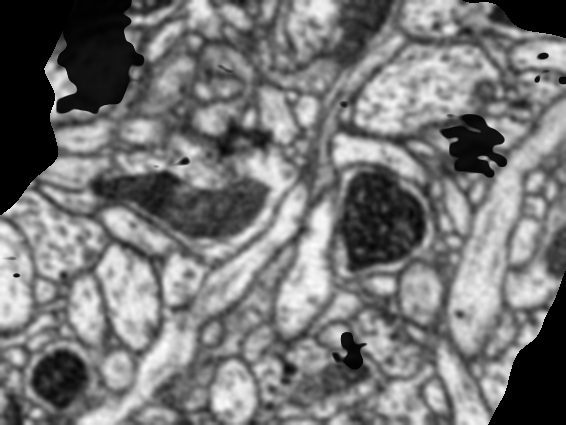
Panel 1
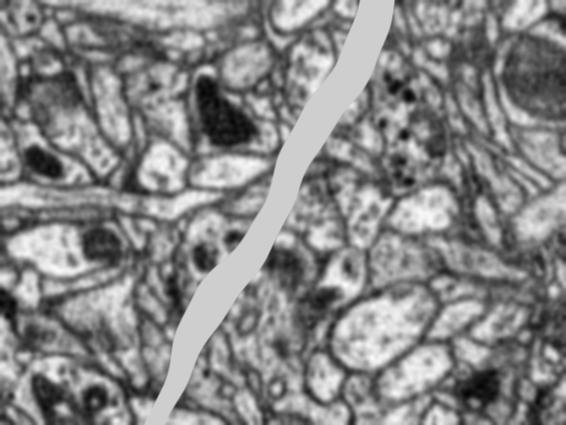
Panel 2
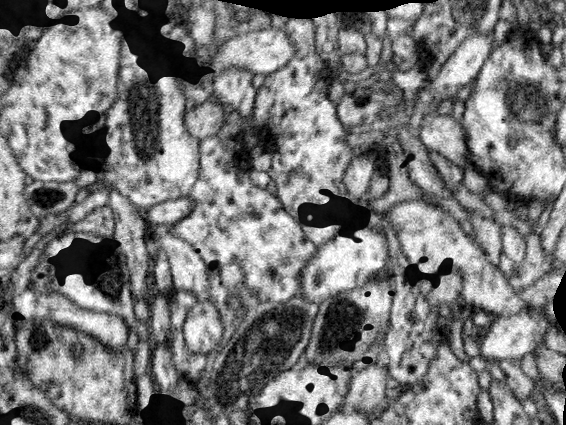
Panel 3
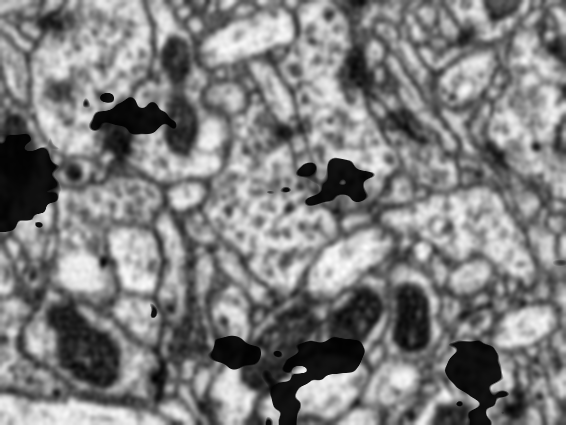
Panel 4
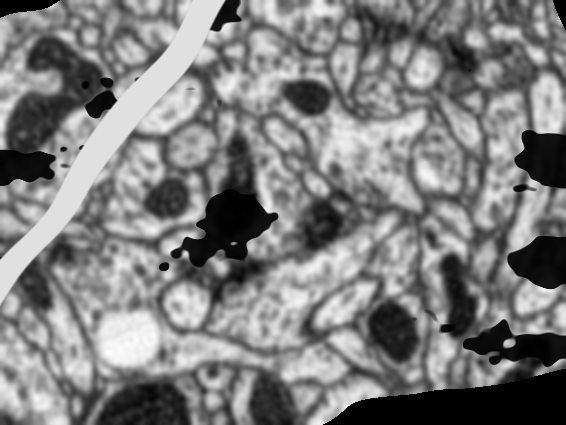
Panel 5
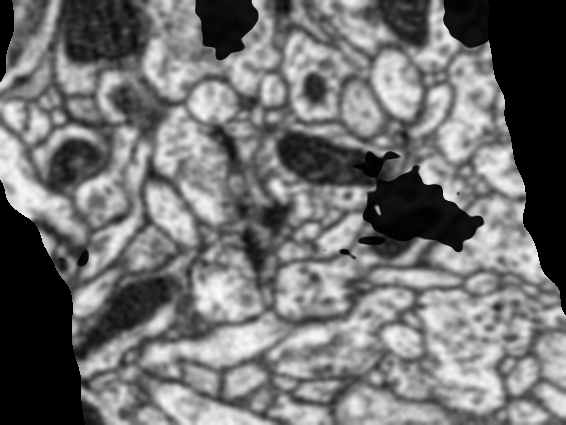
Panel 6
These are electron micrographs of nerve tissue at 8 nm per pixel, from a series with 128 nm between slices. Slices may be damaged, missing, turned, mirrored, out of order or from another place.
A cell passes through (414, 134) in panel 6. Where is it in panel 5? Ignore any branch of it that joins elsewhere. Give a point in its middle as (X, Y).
(128, 48)

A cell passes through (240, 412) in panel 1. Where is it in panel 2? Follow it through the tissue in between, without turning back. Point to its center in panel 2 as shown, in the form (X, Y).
(426, 213)

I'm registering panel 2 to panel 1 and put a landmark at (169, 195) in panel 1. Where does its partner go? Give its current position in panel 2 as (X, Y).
(281, 326)

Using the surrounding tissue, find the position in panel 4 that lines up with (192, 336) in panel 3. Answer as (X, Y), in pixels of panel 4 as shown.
(224, 313)

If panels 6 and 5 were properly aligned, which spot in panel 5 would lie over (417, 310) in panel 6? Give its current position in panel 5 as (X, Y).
(378, 76)

